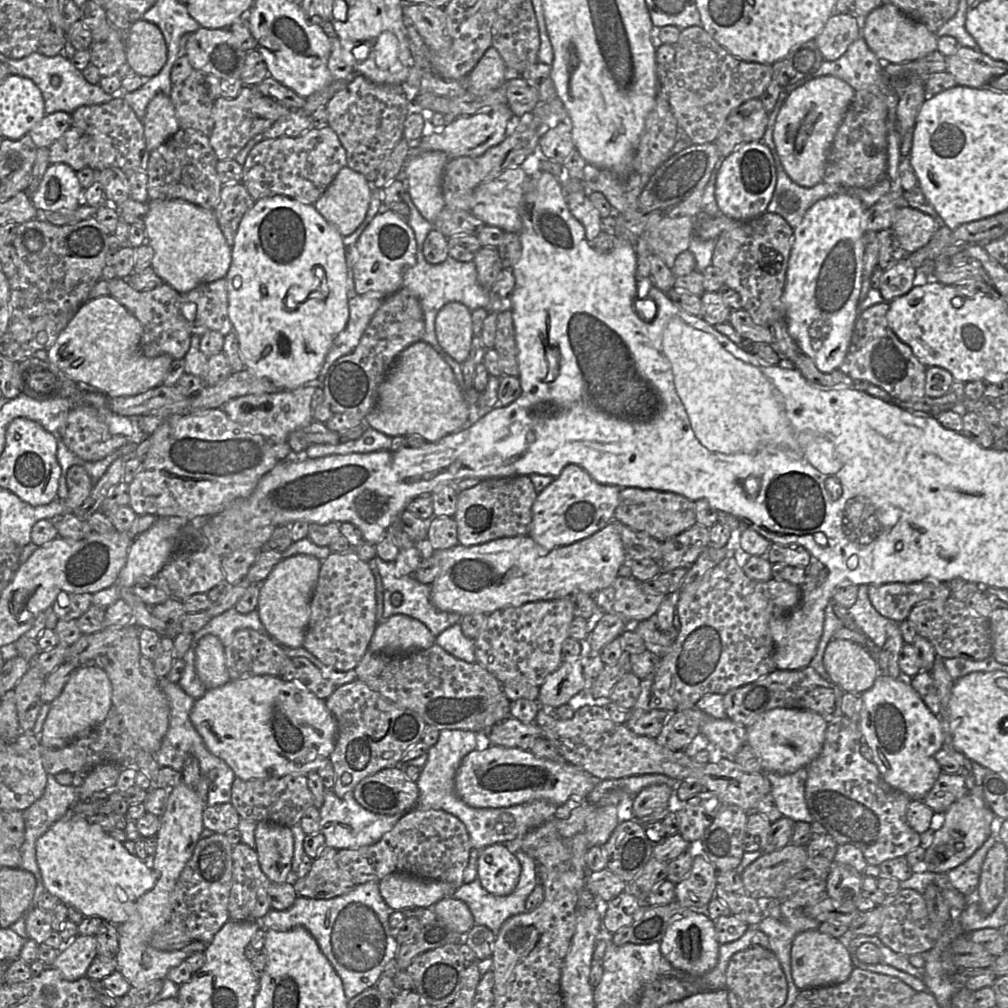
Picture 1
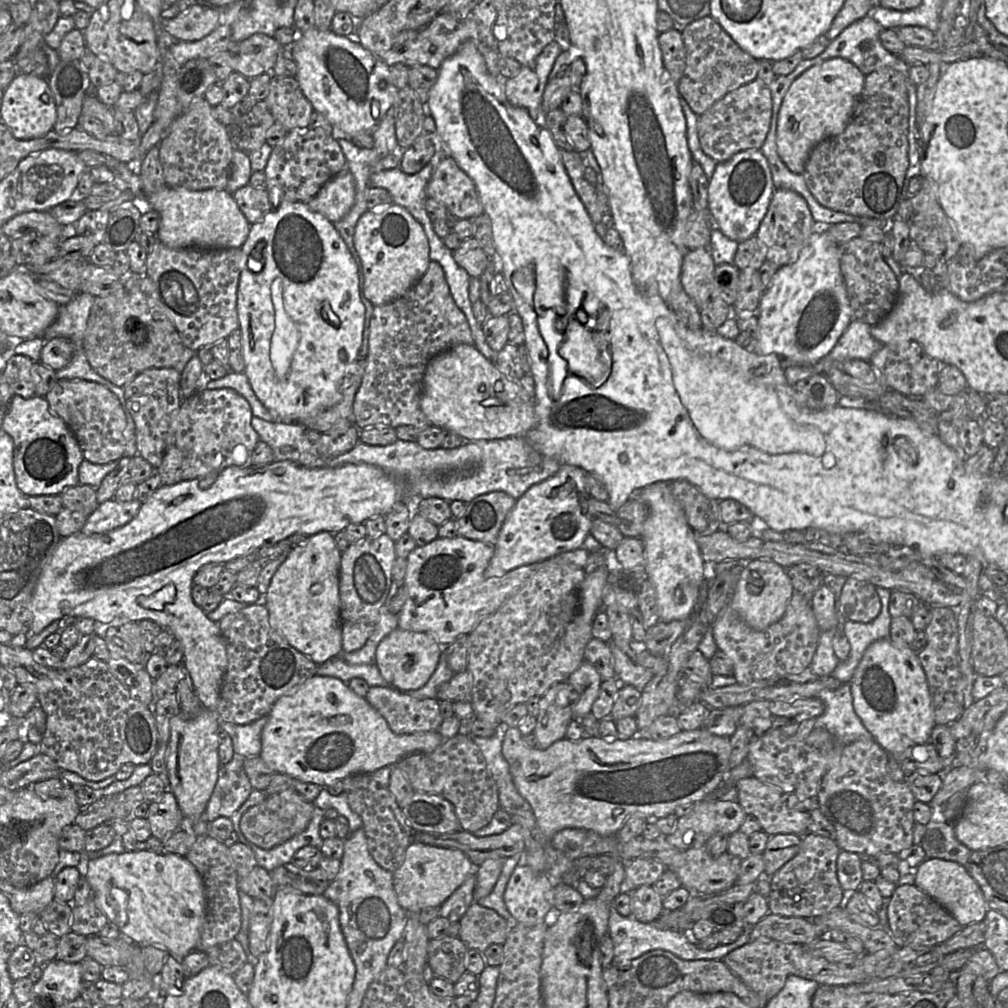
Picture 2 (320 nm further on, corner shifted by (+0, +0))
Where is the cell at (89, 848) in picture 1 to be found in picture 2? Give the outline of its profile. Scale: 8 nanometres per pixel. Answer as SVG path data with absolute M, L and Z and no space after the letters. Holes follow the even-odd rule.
M126 851L90 859L80 868L92 889L92 898L121 935L140 946L154 945L183 959L197 949L205 921L202 877L186 858L174 853Z

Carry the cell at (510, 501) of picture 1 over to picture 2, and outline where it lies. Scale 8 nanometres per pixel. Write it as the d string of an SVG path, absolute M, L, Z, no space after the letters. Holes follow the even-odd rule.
M502 491L489 492L476 497L467 504L464 514L456 519L459 536L494 546L501 527L515 503L516 499Z

